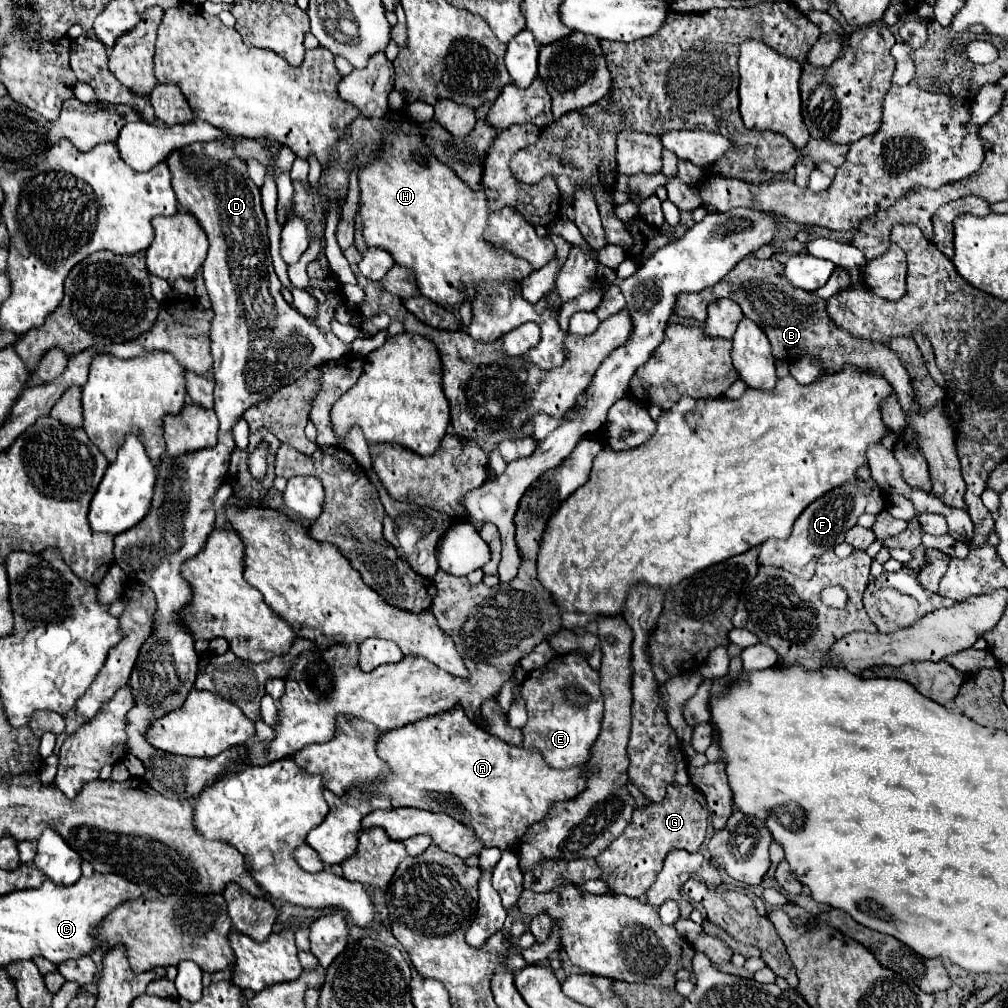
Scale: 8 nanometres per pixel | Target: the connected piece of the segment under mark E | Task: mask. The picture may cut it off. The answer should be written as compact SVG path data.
M572 652L572 654L556 658L554 662L548 662L542 668L532 670L532 674L528 674L528 678L522 682L522 698L524 698L526 710L528 710L528 722L522 728L522 732L524 732L522 746L526 750L530 750L530 748L538 750L542 754L544 762L554 768L580 766L590 758L590 748L600 734L604 708L602 708L602 694L600 694L600 676L596 670L592 670L588 666L584 656Z

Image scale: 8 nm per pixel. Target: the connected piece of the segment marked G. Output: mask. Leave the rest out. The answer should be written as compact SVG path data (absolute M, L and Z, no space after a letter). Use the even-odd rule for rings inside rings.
M672 782L664 802L634 810L632 824L596 858L598 866L602 868L602 880L608 882L610 892L614 894L642 898L654 884L654 878L662 870L662 862L670 850L686 848L688 852L698 852L706 836L706 822L708 806L702 792L690 788L690 784L682 788L678 782Z

